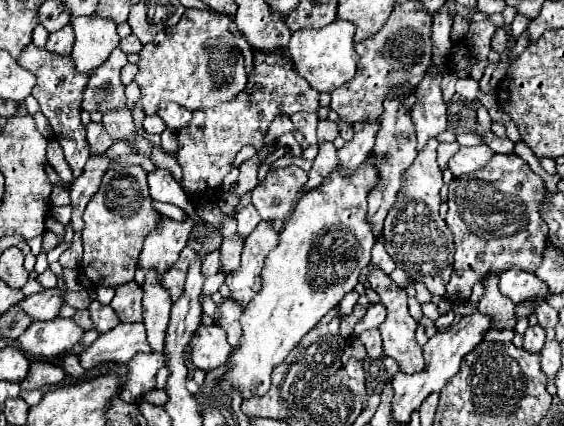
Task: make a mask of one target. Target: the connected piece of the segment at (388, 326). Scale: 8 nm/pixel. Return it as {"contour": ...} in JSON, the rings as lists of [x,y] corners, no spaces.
{"contour":[[[373,266],[371,272],[369,272],[369,284],[373,290],[377,290],[377,294],[381,296],[381,302],[383,306],[387,308],[387,318],[385,322],[379,326],[379,332],[383,336],[383,354],[385,356],[391,356],[397,360],[397,364],[401,366],[403,372],[419,372],[425,368],[425,362],[423,362],[423,350],[421,346],[415,342],[415,330],[417,330],[417,320],[409,314],[409,306],[407,306],[407,292],[397,286],[389,274],[385,274],[381,268]]]}

